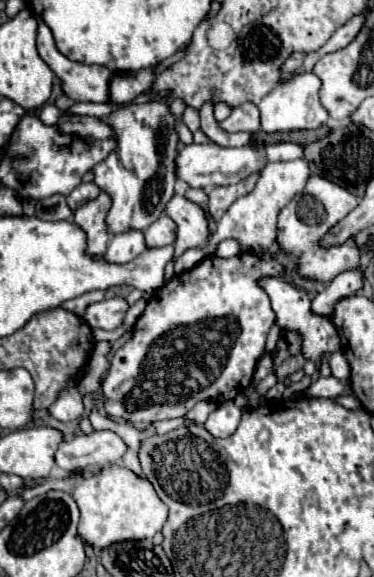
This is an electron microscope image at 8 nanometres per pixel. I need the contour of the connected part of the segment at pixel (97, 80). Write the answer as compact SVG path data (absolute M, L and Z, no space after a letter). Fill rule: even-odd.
M38 22L38 54L62 80L64 92L76 102L106 102L112 72L106 66L86 66L68 60L54 44L54 36L44 22Z

